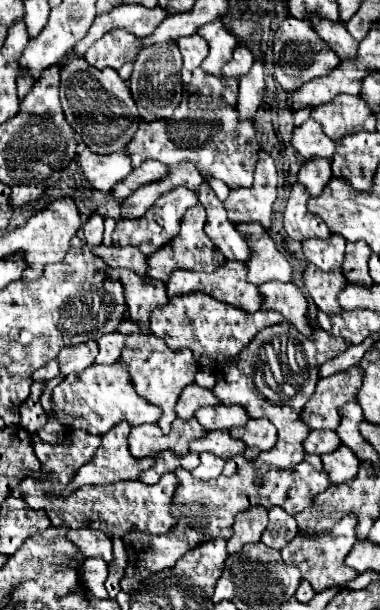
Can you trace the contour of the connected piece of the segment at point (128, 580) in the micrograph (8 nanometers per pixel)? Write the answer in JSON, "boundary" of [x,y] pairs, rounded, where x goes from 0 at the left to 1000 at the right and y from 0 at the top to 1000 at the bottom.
{"boundary":[[[805,744],[800,754],[779,767],[737,770],[737,767],[674,767],[668,761],[637,761],[637,767],[611,780],[574,780],[568,787],[537,790],[511,784],[500,774],[463,770],[474,784],[474,800],[458,813],[453,843],[468,849],[468,862],[426,879],[389,879],[347,869],[326,879],[326,895],[337,905],[337,931],[316,954],[326,970],[353,970],[368,954],[432,931],[453,931],[474,911],[484,911],[511,895],[547,889],[558,882],[595,882],[611,875],[589,875],[589,869],[611,872],[611,856],[626,839],[653,836],[658,830],[695,833],[742,833],[763,846],[779,846],[800,833],[821,826],[837,807],[863,800],[863,780],[853,780],[853,767],[842,767],[842,748]]]}

